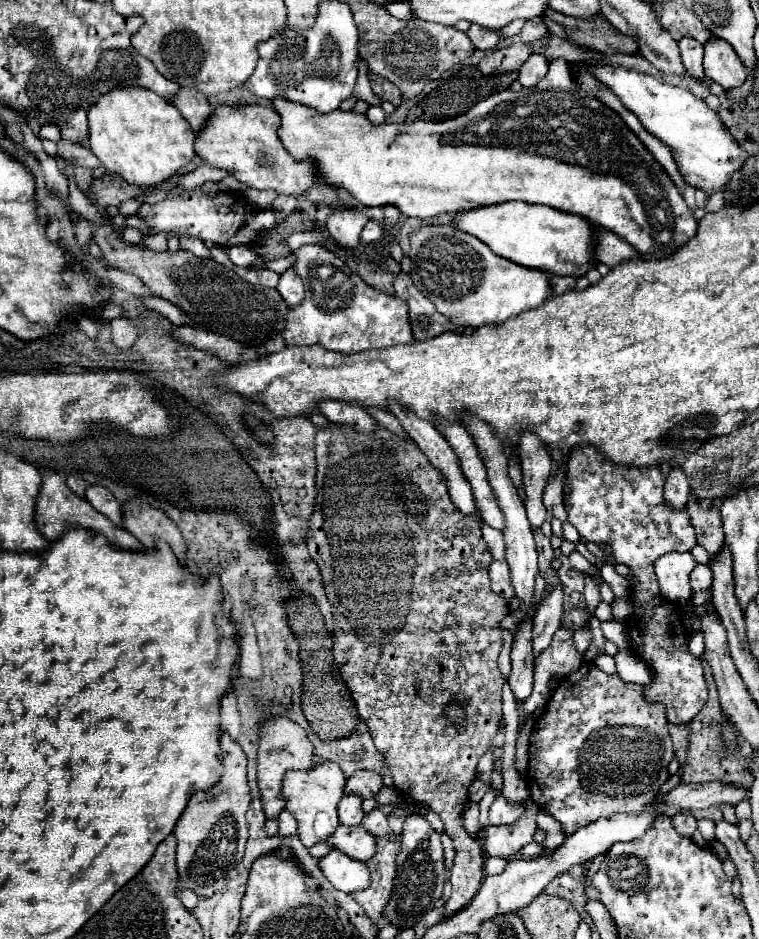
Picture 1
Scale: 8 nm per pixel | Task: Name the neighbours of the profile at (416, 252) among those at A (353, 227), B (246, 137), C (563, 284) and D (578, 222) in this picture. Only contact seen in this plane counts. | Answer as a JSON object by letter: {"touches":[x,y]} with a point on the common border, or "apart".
{"A":"apart","B":"apart","C":{"touches":[549,285]},"D":{"touches":[497,254]}}

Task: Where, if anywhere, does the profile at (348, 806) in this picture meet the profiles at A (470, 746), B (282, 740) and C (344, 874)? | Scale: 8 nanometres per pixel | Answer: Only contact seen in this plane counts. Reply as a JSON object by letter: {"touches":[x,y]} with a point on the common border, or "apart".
{"A":"apart","B":"apart","C":"apart"}

